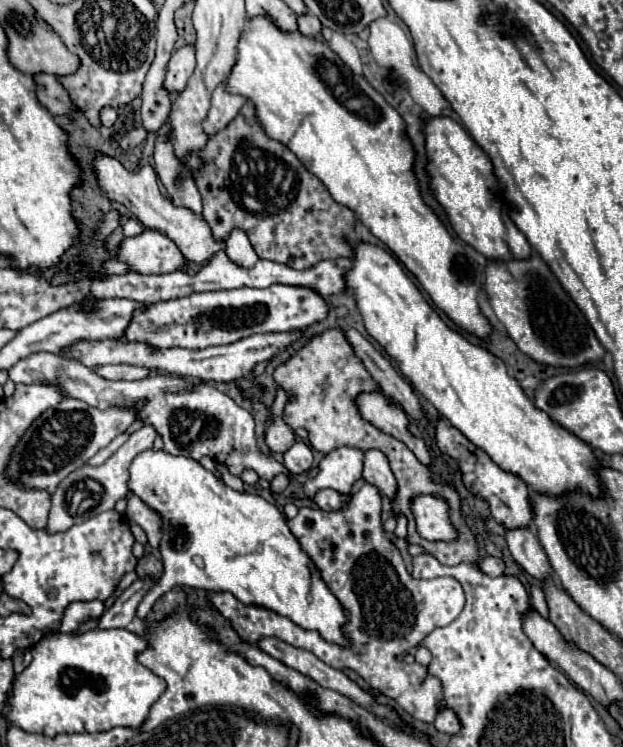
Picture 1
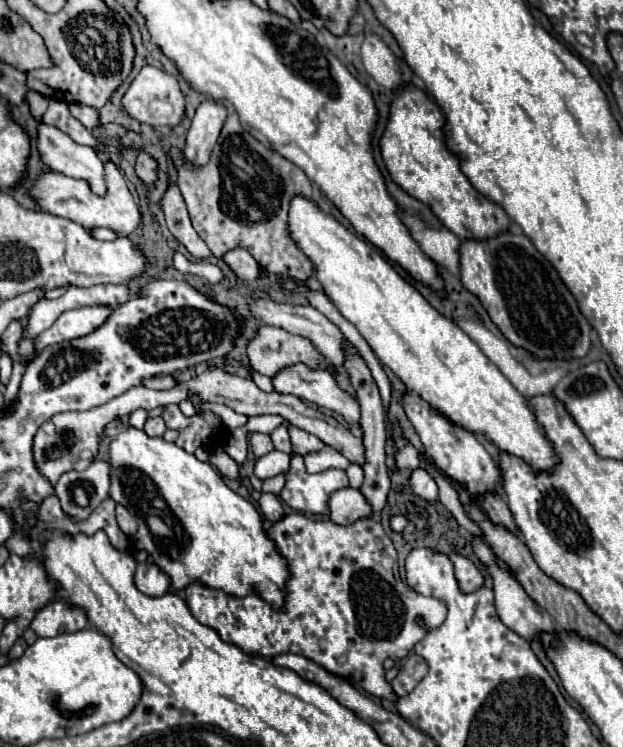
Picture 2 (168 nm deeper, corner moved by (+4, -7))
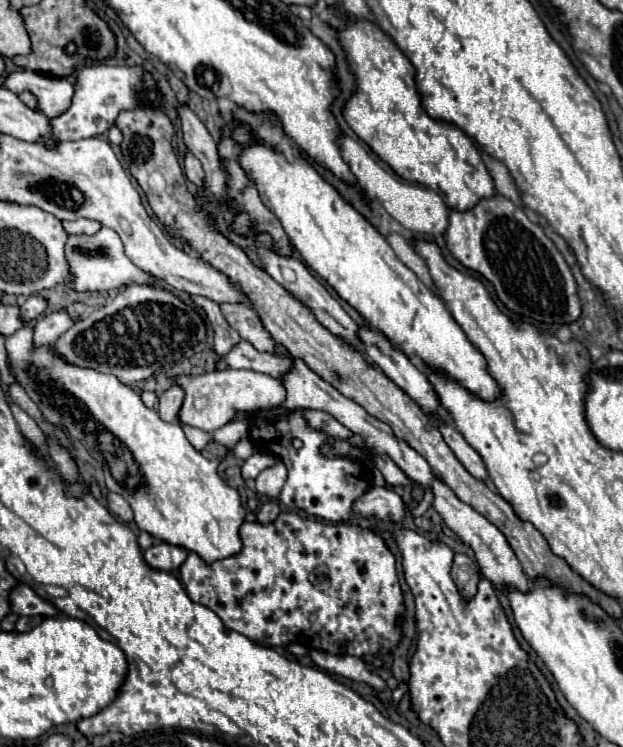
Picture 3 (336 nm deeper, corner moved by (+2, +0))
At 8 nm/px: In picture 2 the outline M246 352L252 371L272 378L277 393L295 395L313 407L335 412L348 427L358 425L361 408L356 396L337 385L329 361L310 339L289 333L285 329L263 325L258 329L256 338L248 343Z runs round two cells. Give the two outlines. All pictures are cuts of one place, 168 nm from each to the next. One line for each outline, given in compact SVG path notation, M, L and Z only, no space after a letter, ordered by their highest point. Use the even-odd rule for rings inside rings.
M263 325L258 329L256 338L248 343L248 358L252 371L273 378L282 368L291 367L294 364L302 363L312 370L331 370L329 361L322 353L314 347L310 339L289 333L285 329Z
M294 364L291 367L282 368L277 375L273 376L273 386L277 393L295 395L297 398L323 409L323 411L335 412L339 419L350 426L358 425L361 418L361 408L356 396L344 391L333 378L331 370L312 370L304 364Z

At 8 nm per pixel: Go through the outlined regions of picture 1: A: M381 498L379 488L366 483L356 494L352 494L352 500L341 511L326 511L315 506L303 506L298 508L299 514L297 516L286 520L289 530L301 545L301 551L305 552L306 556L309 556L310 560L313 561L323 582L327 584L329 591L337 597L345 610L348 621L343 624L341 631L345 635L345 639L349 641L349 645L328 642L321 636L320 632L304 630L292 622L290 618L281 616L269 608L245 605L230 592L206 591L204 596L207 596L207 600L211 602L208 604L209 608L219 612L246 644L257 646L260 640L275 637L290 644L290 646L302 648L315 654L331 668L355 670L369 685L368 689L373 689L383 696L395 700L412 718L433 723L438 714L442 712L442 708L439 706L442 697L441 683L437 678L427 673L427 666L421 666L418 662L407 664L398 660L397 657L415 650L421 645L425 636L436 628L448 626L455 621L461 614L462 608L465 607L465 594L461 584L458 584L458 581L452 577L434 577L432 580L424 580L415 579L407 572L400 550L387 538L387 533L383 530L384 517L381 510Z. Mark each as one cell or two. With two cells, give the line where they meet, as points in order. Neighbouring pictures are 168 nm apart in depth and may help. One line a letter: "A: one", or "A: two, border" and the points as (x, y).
A: one

